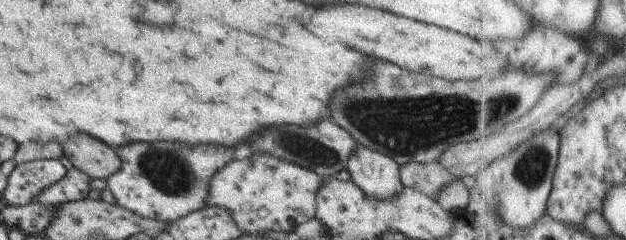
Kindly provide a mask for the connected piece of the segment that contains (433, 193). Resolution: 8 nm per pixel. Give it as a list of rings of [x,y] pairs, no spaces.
[[[432,162],[400,165],[398,179],[403,187],[416,189],[434,200],[448,183],[454,181],[455,177],[438,162]]]

